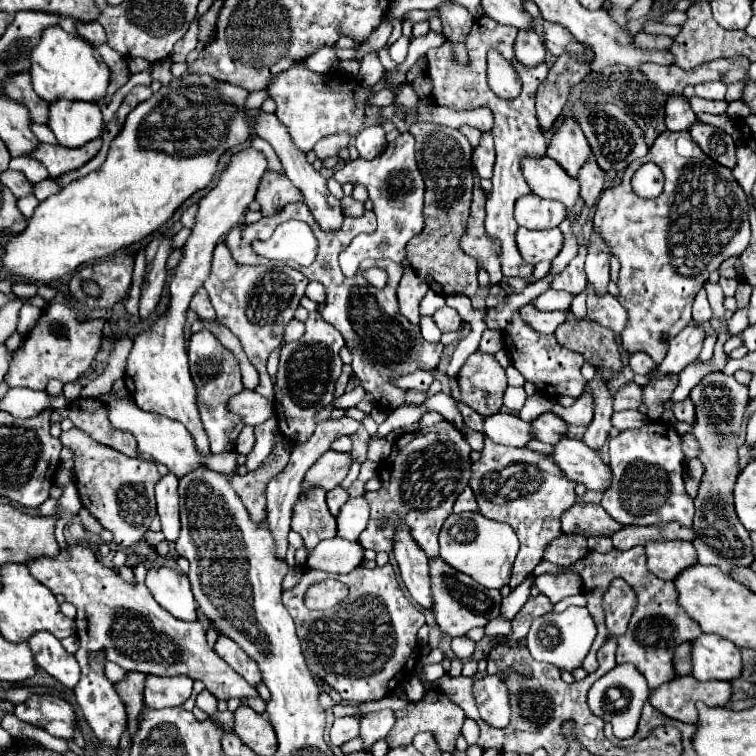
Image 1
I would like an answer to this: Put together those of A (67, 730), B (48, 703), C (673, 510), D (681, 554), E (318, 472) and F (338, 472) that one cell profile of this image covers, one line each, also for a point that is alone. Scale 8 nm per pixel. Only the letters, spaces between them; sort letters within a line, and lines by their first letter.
A B
C
D
E F

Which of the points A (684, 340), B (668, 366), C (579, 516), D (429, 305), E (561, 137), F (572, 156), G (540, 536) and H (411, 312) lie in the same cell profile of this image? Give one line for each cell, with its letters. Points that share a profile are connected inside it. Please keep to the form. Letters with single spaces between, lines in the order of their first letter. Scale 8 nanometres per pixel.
A B
C
D
E F
G
H

